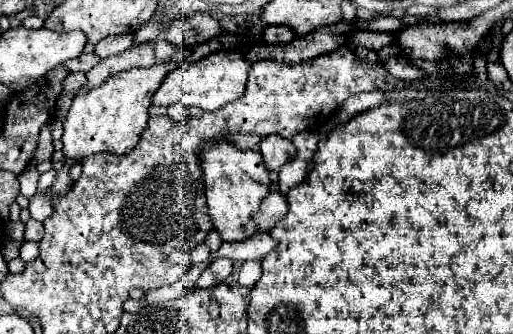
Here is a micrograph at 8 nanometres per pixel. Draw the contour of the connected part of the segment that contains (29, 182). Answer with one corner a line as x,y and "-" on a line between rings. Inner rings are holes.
28,165
28,169
24,169
24,173
18,175
18,181
20,181
20,193
24,197
32,197
36,193
36,187
38,187
38,171
36,171
36,165

